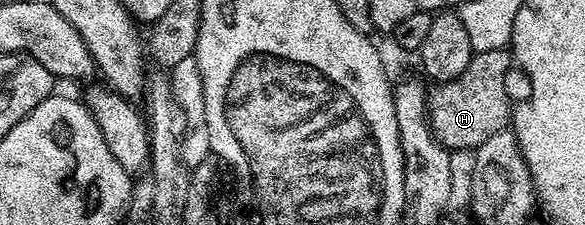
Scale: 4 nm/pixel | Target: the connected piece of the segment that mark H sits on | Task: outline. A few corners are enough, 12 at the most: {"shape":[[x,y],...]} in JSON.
{"shape":[[505,49],[475,53],[431,85],[428,121],[451,152],[477,151],[511,121]]}

